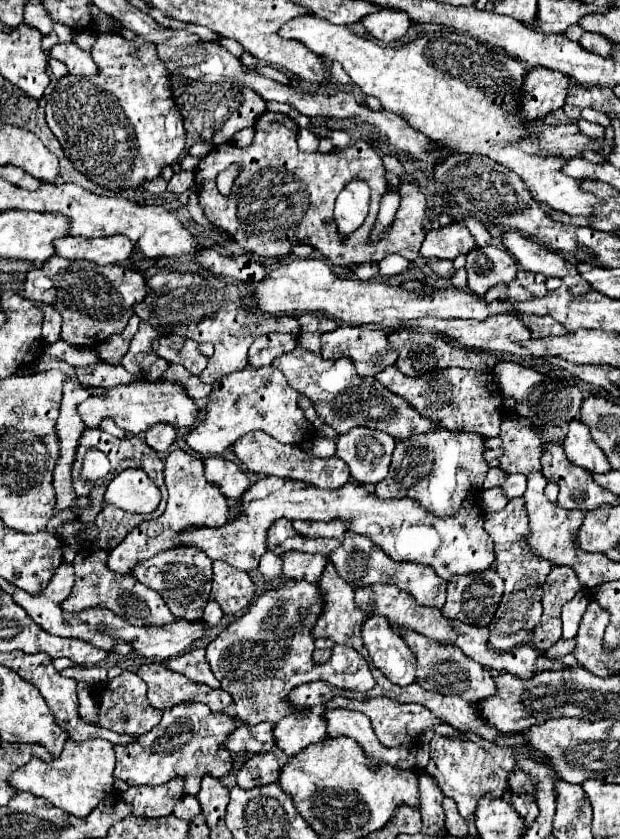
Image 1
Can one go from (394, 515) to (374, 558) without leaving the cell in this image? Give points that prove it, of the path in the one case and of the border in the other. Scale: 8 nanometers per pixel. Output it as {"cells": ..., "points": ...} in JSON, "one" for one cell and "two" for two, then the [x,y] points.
{"cells":"two","points":[[346,531],[367,536],[375,546],[378,546],[393,560],[431,566],[443,580],[447,581]]}

